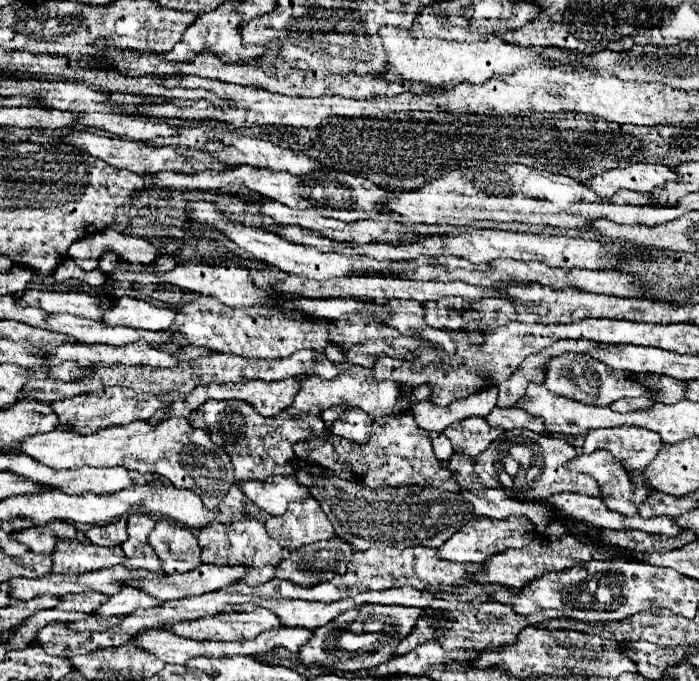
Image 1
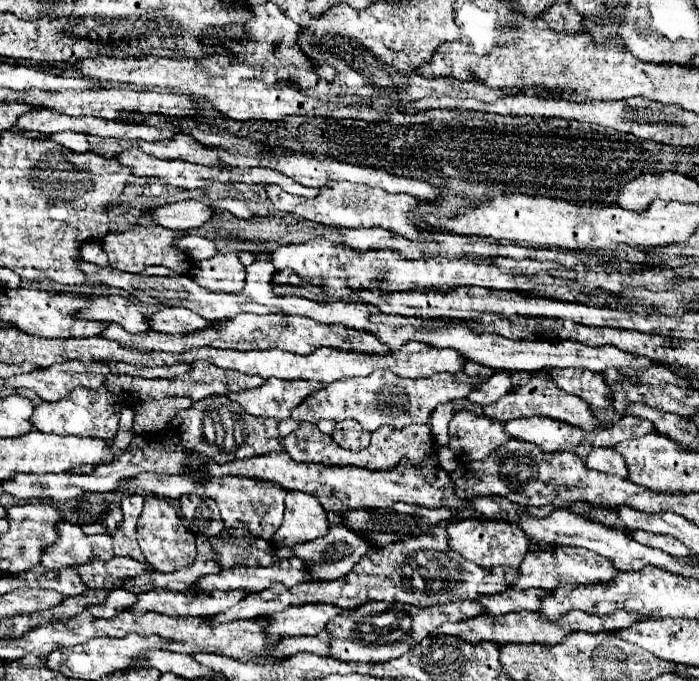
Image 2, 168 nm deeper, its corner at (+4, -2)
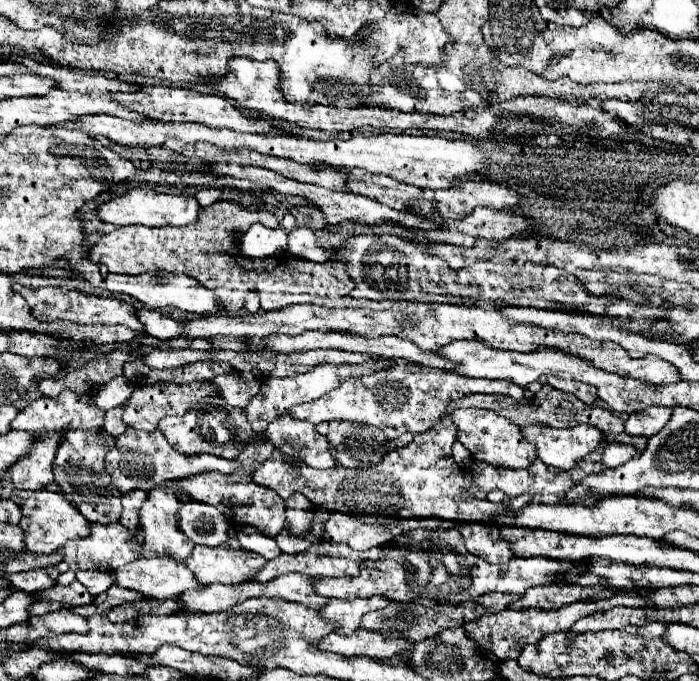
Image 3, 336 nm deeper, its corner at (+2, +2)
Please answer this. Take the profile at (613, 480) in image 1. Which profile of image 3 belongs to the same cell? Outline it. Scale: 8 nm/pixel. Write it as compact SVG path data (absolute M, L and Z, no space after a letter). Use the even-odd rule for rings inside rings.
M607 443L605 451L603 451L603 457L601 461L607 465L607 467L619 467L623 465L625 461L633 459L637 455L637 449L633 445L623 445L623 443Z

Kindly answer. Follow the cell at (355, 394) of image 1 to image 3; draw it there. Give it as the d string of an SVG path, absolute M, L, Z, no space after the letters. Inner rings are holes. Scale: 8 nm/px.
M395 365L387 371L377 371L367 377L347 379L337 389L329 391L317 401L299 405L291 409L291 415L309 423L323 421L357 421L365 425L379 427L389 439L397 439L401 433L423 433L429 431L445 413L451 401L457 401L473 393L501 393L523 401L523 387L515 385L511 379L475 379L459 375L457 371L441 371L425 365Z

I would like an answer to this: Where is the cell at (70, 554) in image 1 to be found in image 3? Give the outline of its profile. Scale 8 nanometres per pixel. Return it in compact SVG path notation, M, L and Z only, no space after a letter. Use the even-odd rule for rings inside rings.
M143 557L123 567L123 571L115 571L115 575L117 575L117 585L139 591L153 599L171 599L171 597L183 595L189 589L203 587L183 563L175 563L171 557Z

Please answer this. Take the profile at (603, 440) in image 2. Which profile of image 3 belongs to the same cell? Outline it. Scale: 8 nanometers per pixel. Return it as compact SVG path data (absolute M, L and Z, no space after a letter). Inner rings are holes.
M647 407L645 411L627 417L625 433L653 437L665 427L665 423L671 419L671 415L673 415L671 407Z

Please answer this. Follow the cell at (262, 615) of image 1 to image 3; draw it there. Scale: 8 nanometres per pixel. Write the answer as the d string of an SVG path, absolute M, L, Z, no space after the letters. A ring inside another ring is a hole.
M369 597L369 599L329 599L327 607L321 611L325 619L335 623L335 631L341 635L353 635L361 627L361 617L369 611L379 611L389 605L389 599L383 597Z

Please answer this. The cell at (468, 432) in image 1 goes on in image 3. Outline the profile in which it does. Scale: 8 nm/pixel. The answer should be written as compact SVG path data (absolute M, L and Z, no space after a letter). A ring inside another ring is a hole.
M457 409L451 417L457 427L457 441L461 441L463 447L469 449L477 461L485 461L493 467L507 467L507 469L525 469L535 463L537 459L535 445L531 445L523 437L519 427L515 427L513 423L507 423L507 419L503 419L495 411Z

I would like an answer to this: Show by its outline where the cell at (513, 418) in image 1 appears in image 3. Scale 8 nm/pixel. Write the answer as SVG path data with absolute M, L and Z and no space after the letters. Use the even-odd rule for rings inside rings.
M579 425L573 429L559 429L555 431L553 427L523 427L523 435L527 435L527 439L531 439L531 443L535 443L539 459L545 465L557 467L557 469L571 469L577 467L579 461L583 461L583 457L591 451L595 451L595 447L605 439L605 435L595 429L595 427L587 427L587 425Z

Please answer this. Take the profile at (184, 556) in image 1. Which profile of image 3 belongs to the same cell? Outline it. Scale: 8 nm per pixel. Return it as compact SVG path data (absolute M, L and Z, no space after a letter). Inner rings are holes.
M155 487L141 507L141 529L145 531L145 549L183 561L191 555L193 543L177 527L181 501L167 487Z

